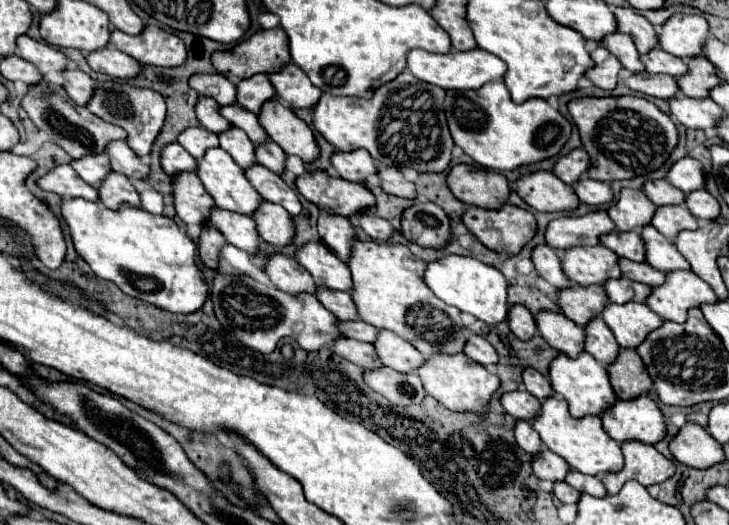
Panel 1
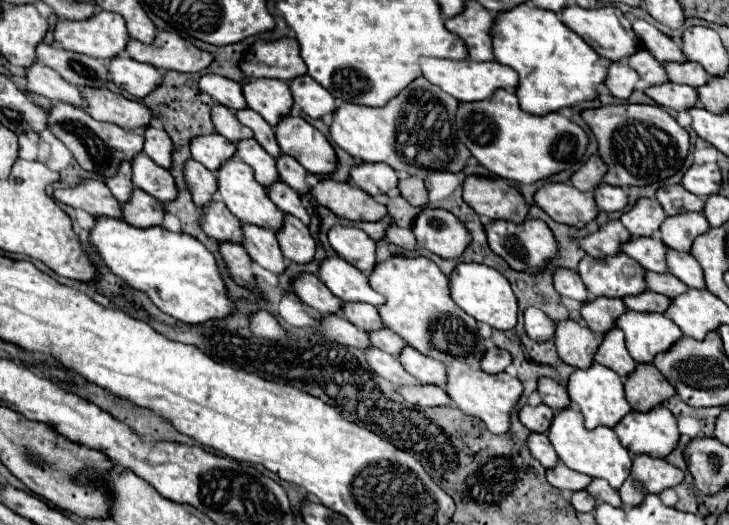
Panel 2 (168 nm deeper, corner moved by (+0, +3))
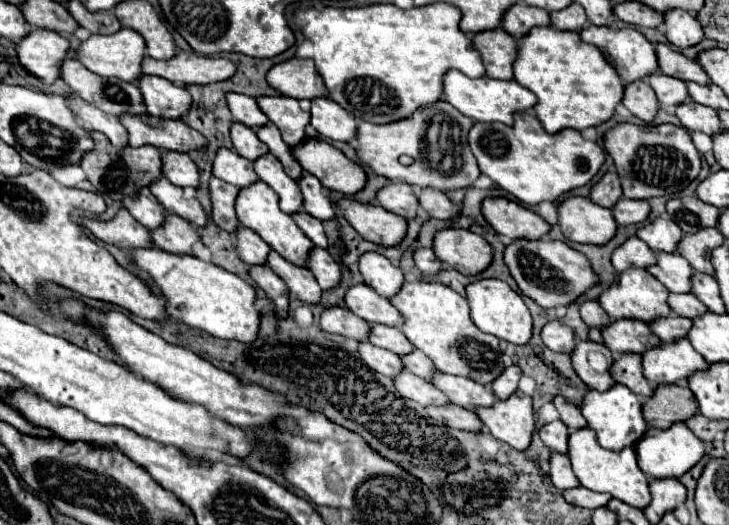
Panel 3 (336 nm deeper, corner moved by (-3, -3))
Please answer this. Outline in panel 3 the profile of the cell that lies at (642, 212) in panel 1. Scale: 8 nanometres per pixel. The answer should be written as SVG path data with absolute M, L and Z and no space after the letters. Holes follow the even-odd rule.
M657 218L655 222L643 226L637 236L653 250L653 252L675 252L679 238L683 238L683 232L679 226L669 218Z

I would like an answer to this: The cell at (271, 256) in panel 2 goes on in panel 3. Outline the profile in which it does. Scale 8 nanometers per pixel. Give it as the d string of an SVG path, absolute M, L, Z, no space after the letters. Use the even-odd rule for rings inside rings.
M271 250L267 258L267 266L289 286L289 292L293 298L305 302L305 304L319 304L321 300L321 288L315 282L315 276L305 268L293 266L285 258L281 258L275 250Z

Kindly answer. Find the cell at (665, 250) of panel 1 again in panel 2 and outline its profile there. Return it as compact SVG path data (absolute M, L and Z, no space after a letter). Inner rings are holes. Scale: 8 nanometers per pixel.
M666 248L666 264L668 264L668 272L680 278L686 286L706 288L702 268L688 252L676 252L672 248Z

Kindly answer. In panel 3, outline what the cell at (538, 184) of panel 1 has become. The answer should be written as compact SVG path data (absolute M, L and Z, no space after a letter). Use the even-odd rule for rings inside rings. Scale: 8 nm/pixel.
M571 196L559 206L559 226L567 240L595 246L607 244L617 232L613 212L581 196Z

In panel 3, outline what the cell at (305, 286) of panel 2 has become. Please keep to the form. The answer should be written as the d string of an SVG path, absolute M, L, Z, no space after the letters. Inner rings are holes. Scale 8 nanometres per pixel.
M347 308L323 310L323 314L321 314L321 328L325 332L339 334L339 336L351 338L355 342L365 342L367 334L371 332L371 326L363 318L355 316Z

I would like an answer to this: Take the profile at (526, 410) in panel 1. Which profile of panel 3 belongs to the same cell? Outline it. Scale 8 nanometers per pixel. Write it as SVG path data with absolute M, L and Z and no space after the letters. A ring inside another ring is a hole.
M561 420L549 422L549 424L545 424L545 426L539 430L541 440L543 440L553 452L559 452L559 454L567 454L567 434L569 434L569 428L567 428Z

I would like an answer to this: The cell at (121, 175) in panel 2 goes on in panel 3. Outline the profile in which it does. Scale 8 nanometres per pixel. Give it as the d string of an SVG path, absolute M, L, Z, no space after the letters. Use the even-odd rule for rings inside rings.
M143 188L139 192L139 196L135 200L125 198L123 200L125 208L131 212L131 216L143 224L147 230L153 230L155 226L159 226L159 222L163 222L163 214L167 214L167 210L159 204L159 200L149 192L149 188Z

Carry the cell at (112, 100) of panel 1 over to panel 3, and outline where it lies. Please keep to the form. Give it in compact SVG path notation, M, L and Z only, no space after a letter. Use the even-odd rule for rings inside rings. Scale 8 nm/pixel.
M163 152L163 174L175 186L199 188L199 168L189 158L189 154Z

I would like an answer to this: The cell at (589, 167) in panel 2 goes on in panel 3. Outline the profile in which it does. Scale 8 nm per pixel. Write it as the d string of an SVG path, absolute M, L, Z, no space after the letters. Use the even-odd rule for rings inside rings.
M607 172L593 188L591 188L591 200L599 206L605 206L605 208L613 208L617 204L617 200L623 196L623 190L621 190L621 182L619 182L619 176L615 172Z

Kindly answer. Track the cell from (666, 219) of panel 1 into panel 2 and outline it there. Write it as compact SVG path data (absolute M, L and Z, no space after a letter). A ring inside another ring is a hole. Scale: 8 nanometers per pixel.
M680 212L664 220L664 224L660 226L660 234L666 246L688 252L694 238L698 234L704 234L708 228L710 224L702 212Z

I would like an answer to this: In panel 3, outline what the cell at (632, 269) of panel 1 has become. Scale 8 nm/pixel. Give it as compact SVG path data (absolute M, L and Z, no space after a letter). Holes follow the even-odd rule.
M669 294L669 306L675 314L691 320L707 312L707 306L703 306L703 302L699 302L693 294Z

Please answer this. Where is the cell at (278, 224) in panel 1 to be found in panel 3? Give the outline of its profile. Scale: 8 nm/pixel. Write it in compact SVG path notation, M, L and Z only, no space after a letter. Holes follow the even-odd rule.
M313 248L307 260L309 270L315 274L319 286L323 290L333 290L341 282L341 268L339 264L331 258L331 254L323 248Z

